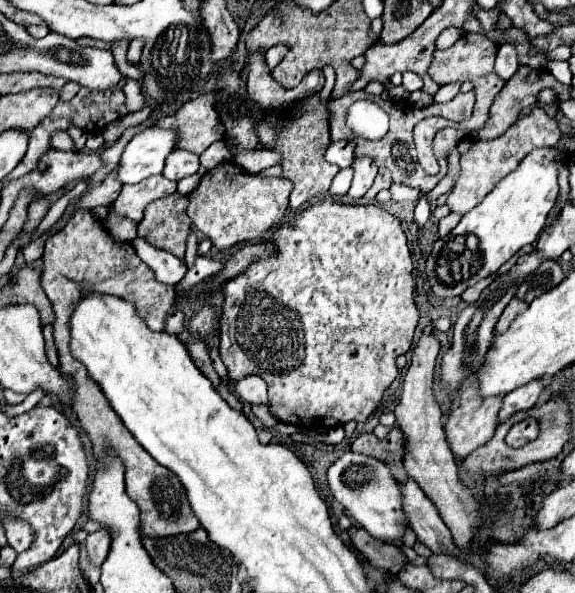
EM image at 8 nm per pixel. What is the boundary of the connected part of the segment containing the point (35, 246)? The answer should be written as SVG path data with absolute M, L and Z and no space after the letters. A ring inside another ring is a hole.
M43 233L39 239L31 241L31 243L23 249L23 257L25 257L25 263L27 263L27 265L35 265L35 261L41 259L41 255L43 255L43 243L45 243L45 233Z

